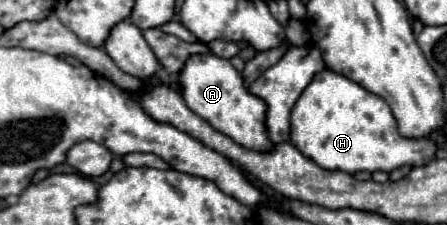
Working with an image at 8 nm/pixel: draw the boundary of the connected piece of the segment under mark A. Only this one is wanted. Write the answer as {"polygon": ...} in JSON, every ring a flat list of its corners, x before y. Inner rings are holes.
{"polygon":[[193,54,179,72,177,84,187,108,207,120,217,132,223,132,237,144,251,150,269,150,273,146,265,128,265,102,247,92,241,74,229,60,213,54]]}

